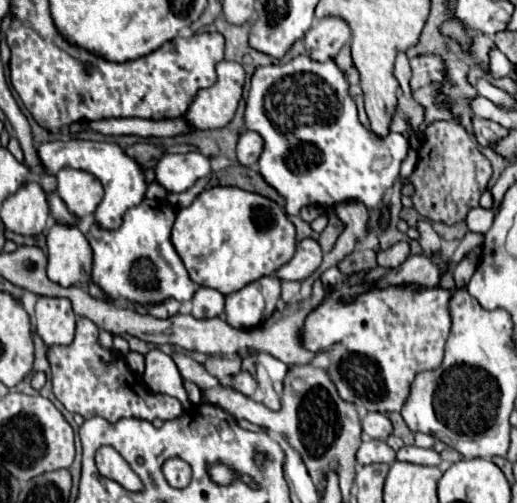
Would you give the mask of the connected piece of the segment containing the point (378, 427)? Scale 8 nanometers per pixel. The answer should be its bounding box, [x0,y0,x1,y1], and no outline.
[361,413,391,441]

